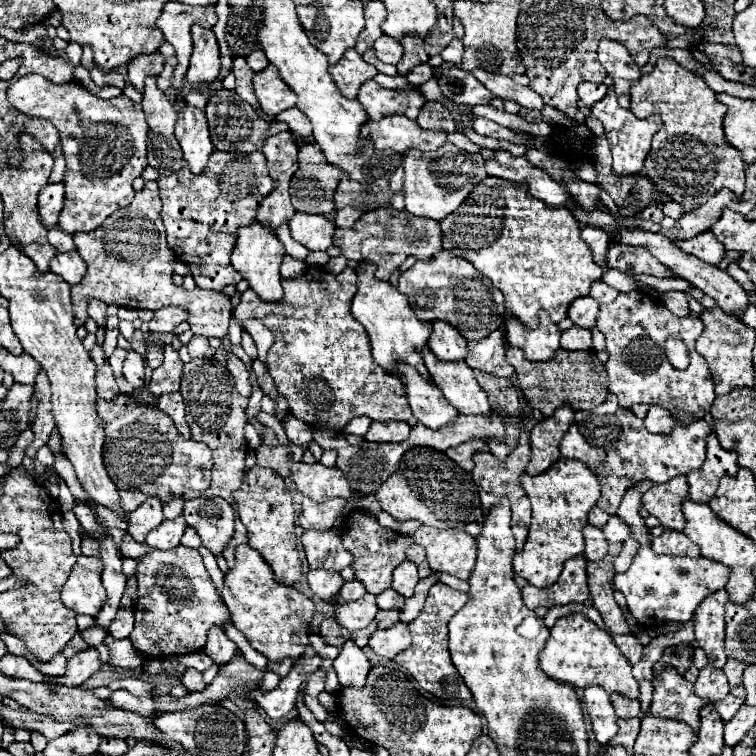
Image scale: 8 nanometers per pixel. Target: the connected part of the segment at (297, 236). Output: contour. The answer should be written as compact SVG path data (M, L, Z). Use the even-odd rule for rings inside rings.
M296 212L290 222L290 236L308 250L328 250L332 246L334 222L326 216L312 216Z

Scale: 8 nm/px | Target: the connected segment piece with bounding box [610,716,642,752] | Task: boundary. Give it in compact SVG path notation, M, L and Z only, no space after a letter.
M636 716L636 718L628 718L628 720L618 720L618 734L614 736L614 740L610 744L620 744L624 746L628 752L632 752L632 746L634 746L634 740L638 736L638 730L640 730L640 722L642 718Z

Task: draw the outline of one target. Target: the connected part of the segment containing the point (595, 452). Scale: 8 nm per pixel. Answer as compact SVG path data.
M616 396L608 398L594 410L578 410L572 426L560 442L562 458L584 462L600 480L602 496L598 508L614 514L628 488L640 480L666 482L680 474L700 468L706 460L706 436L712 426L706 420L694 420L690 426L676 426L670 436L650 434L640 418L630 410L620 408Z

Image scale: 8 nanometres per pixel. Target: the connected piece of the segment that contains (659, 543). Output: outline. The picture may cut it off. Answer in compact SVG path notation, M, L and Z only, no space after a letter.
M666 530L658 538L654 538L652 540L652 548L654 548L656 554L690 556L690 558L698 558L700 556L698 546L684 532L678 532L678 530Z

